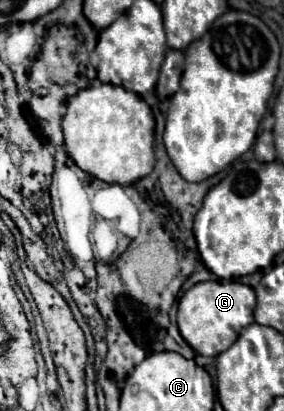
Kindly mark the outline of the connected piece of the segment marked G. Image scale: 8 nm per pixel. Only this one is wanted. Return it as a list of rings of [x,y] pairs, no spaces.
[[[234,280],[203,281],[187,289],[179,299],[177,325],[183,339],[195,349],[195,353],[215,357],[235,343],[243,327],[253,323],[253,311],[255,311],[253,287]]]

